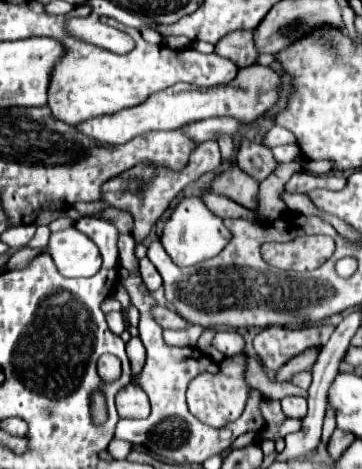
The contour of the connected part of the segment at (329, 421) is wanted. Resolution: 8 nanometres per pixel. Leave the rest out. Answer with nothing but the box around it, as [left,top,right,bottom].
[322,404,336,444]

